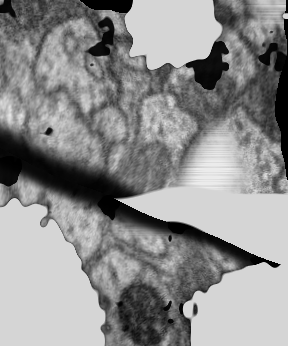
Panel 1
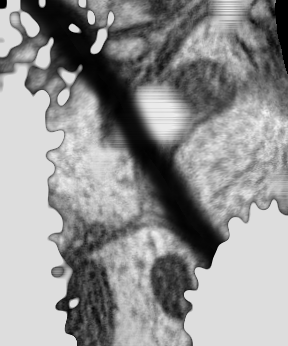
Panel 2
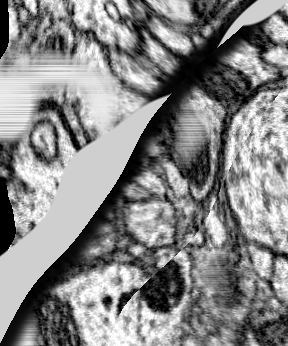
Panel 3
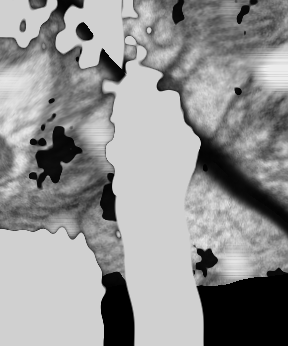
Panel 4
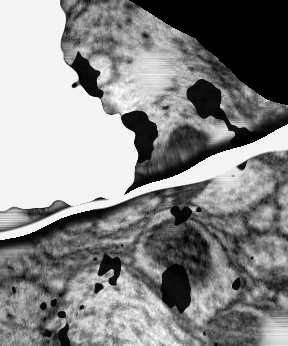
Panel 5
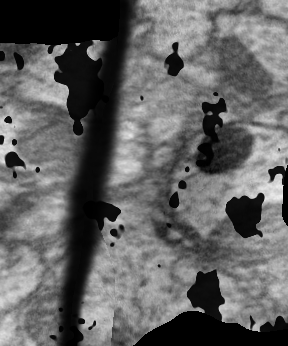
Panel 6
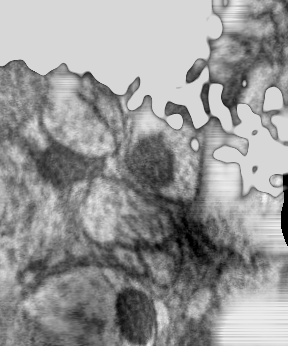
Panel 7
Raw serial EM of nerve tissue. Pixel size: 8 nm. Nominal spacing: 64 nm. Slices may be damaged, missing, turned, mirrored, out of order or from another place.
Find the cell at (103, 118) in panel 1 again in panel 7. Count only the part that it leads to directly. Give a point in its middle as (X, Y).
(82, 84)

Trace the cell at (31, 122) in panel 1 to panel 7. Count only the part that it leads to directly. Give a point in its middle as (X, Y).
(71, 122)

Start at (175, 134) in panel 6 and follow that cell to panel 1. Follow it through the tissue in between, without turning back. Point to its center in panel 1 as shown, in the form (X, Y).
(150, 239)

